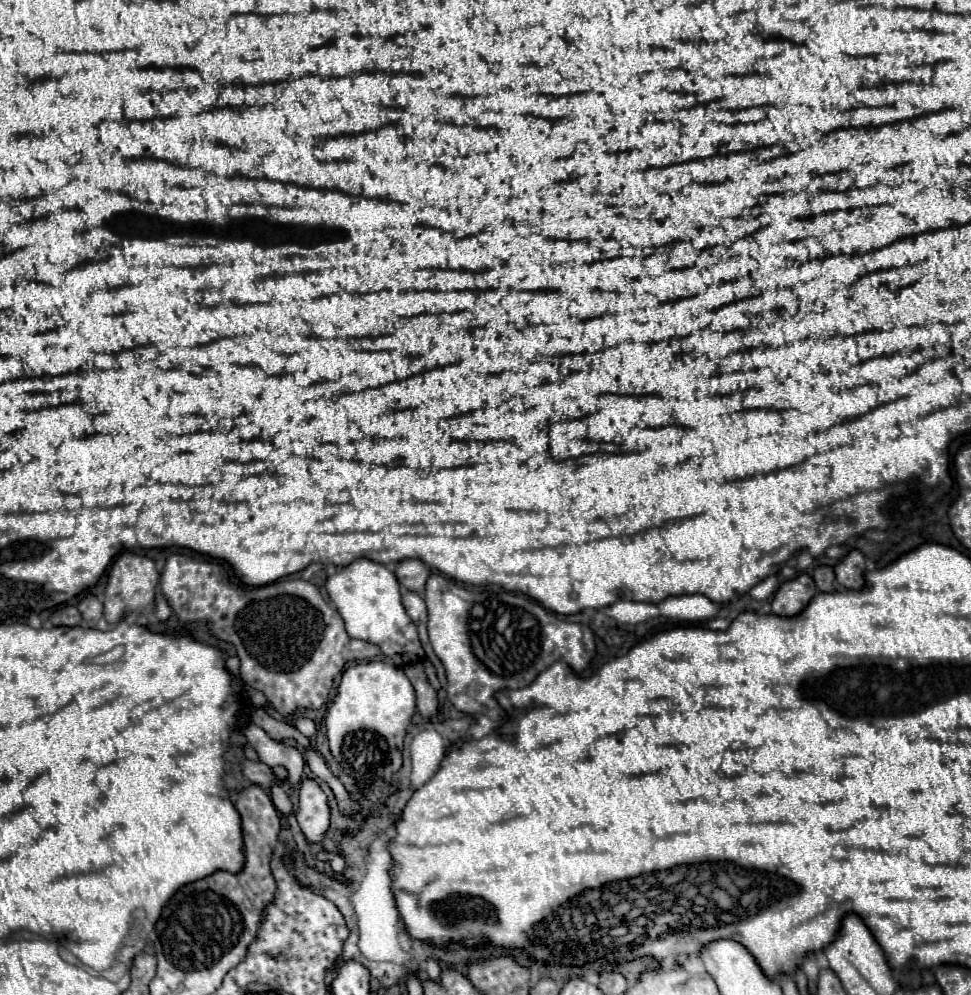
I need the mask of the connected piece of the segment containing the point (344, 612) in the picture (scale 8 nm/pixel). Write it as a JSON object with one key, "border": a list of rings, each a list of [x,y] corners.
{"border":[[[356,559],[354,563],[338,569],[332,577],[328,577],[326,591],[332,603],[338,607],[350,637],[378,645],[386,657],[400,661],[396,665],[406,665],[410,659],[412,663],[424,659],[418,631],[402,607],[400,585],[390,567],[372,559]]]}

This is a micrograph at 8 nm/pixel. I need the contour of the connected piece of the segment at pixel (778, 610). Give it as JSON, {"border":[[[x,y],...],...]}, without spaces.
{"border":[[[800,573],[796,579],[790,579],[780,585],[772,599],[772,613],[776,615],[796,615],[808,601],[818,593],[814,579],[808,573]]]}

